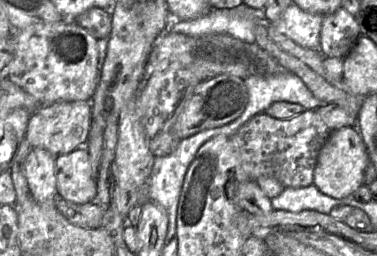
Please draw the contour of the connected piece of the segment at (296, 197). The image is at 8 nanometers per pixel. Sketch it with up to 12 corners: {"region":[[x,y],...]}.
{"region":[[311,184],[285,188],[271,199],[273,210],[328,214],[356,201],[332,198]]}

